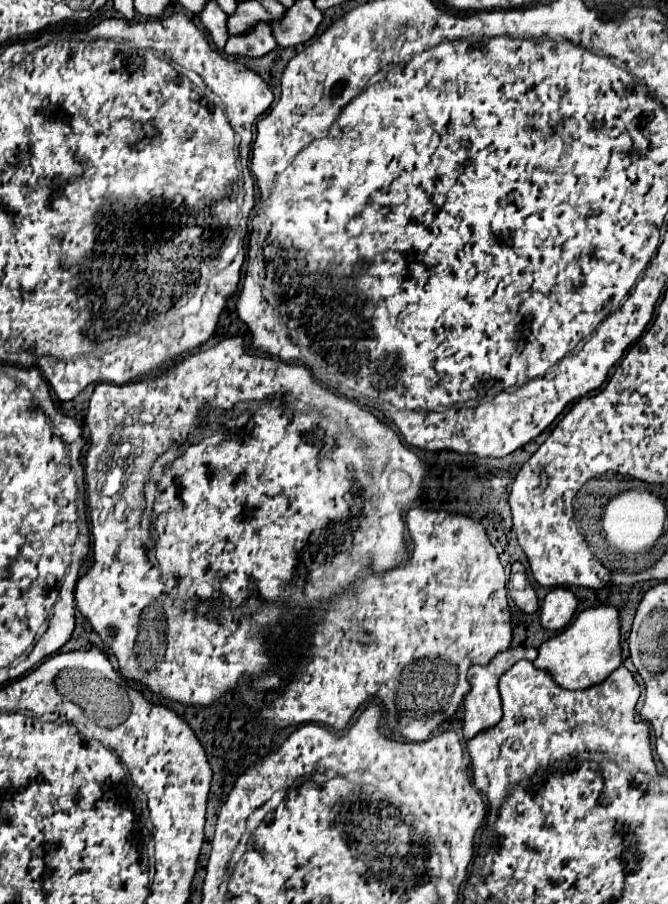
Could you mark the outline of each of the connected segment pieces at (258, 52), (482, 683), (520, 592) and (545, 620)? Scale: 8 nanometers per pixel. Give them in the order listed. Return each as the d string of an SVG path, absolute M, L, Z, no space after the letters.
M259 23L251 33L229 37L225 53L233 57L263 57L277 49L277 41L267 23Z
M533 647L507 649L507 651L501 651L499 655L495 655L487 665L473 665L473 667L469 667L467 681L471 683L471 693L465 697L465 703L463 703L463 739L465 741L473 739L477 733L481 733L485 729L491 729L495 723L501 721L501 697L499 697L497 681L519 659L535 661L537 659L537 649L533 649Z
M513 563L511 567L511 575L507 581L507 589L511 599L515 601L515 605L523 611L523 613L535 613L537 611L537 595L533 585L527 579L525 567L521 563Z
M557 587L543 599L541 607L541 625L549 631L561 631L567 627L577 611L577 597L565 589Z

